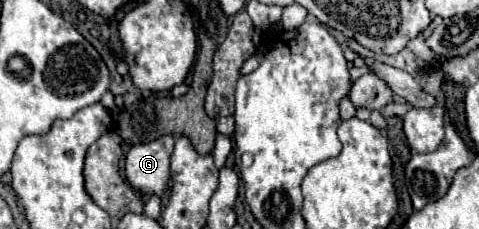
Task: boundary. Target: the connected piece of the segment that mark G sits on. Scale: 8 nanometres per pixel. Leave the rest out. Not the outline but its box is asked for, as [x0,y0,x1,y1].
[126,134,174,196]

